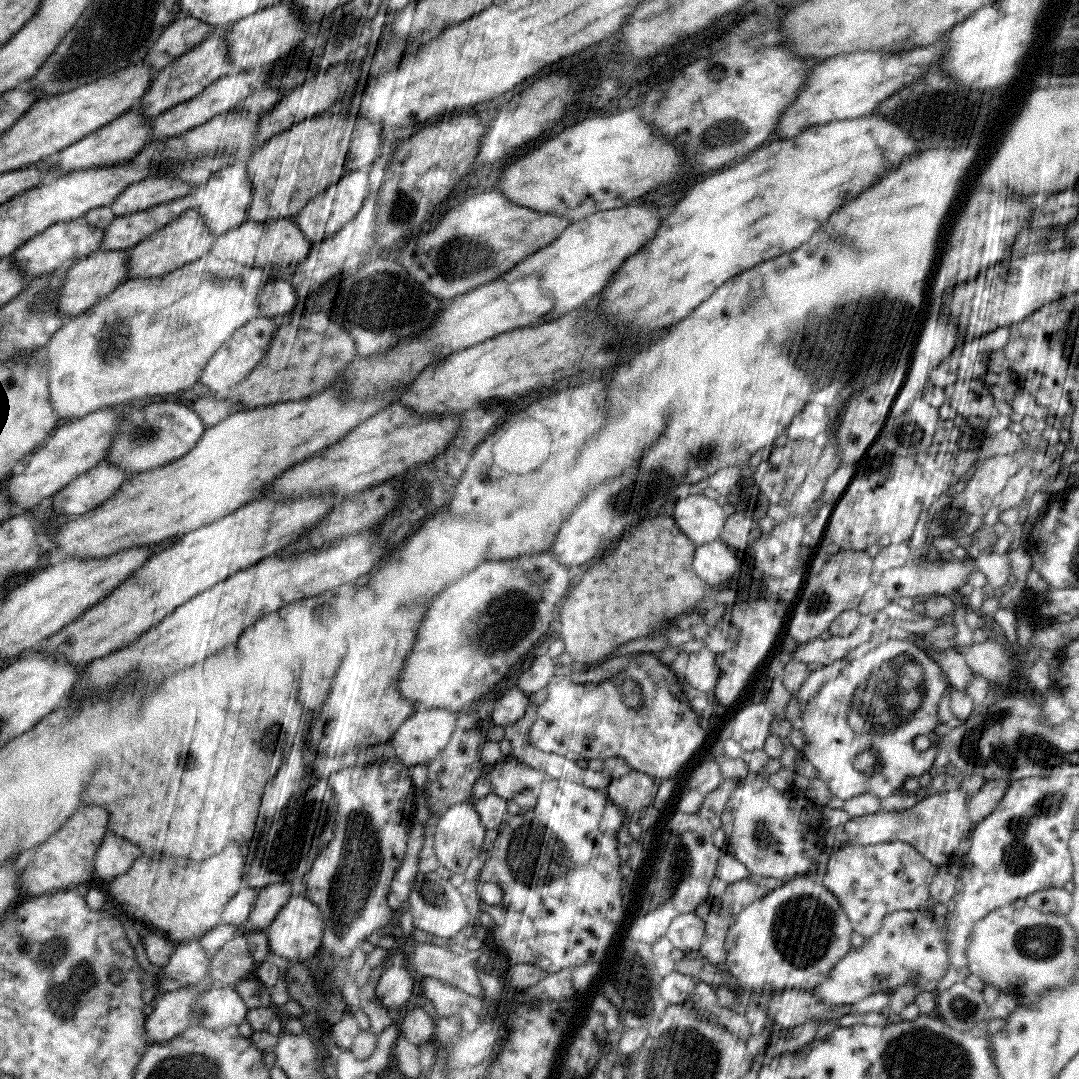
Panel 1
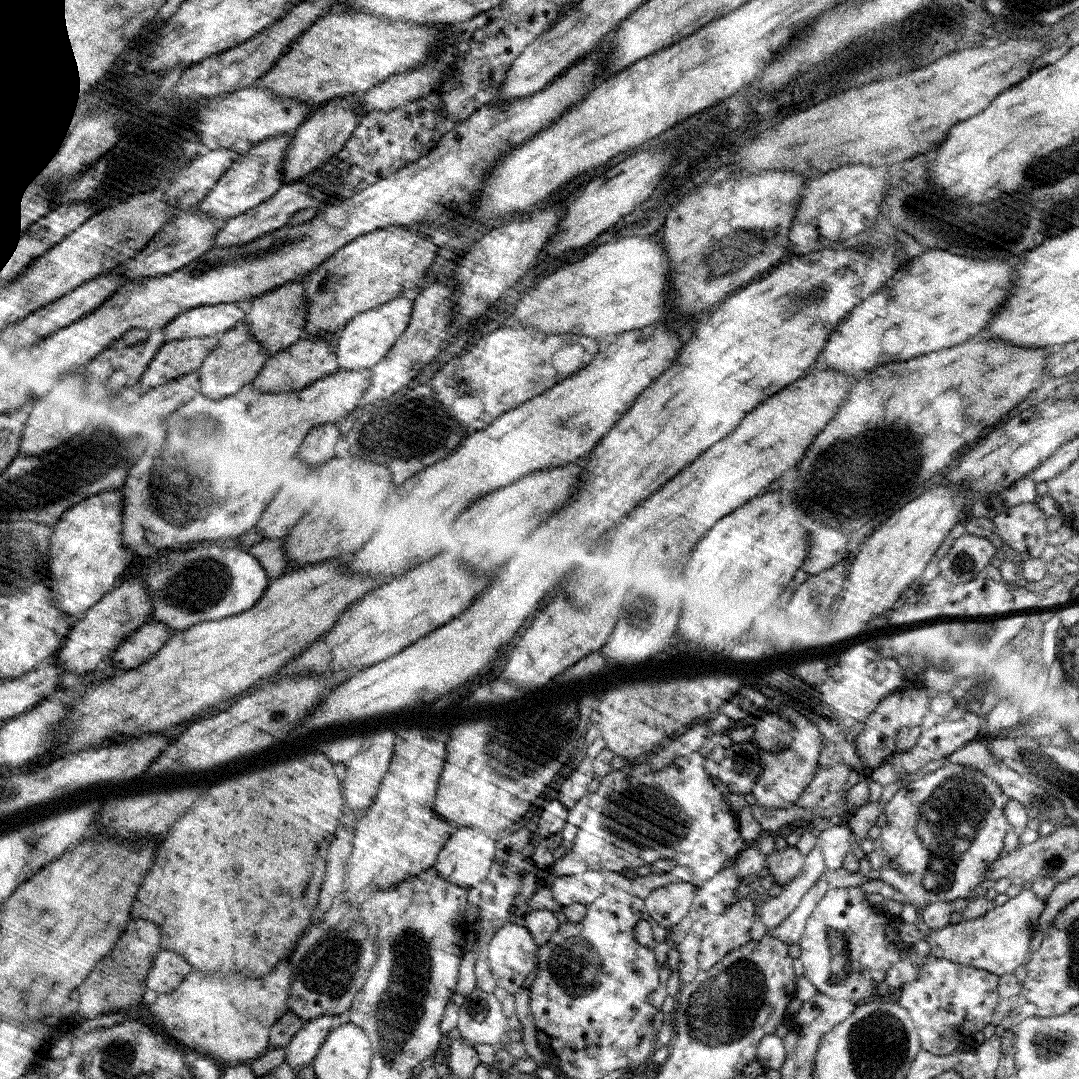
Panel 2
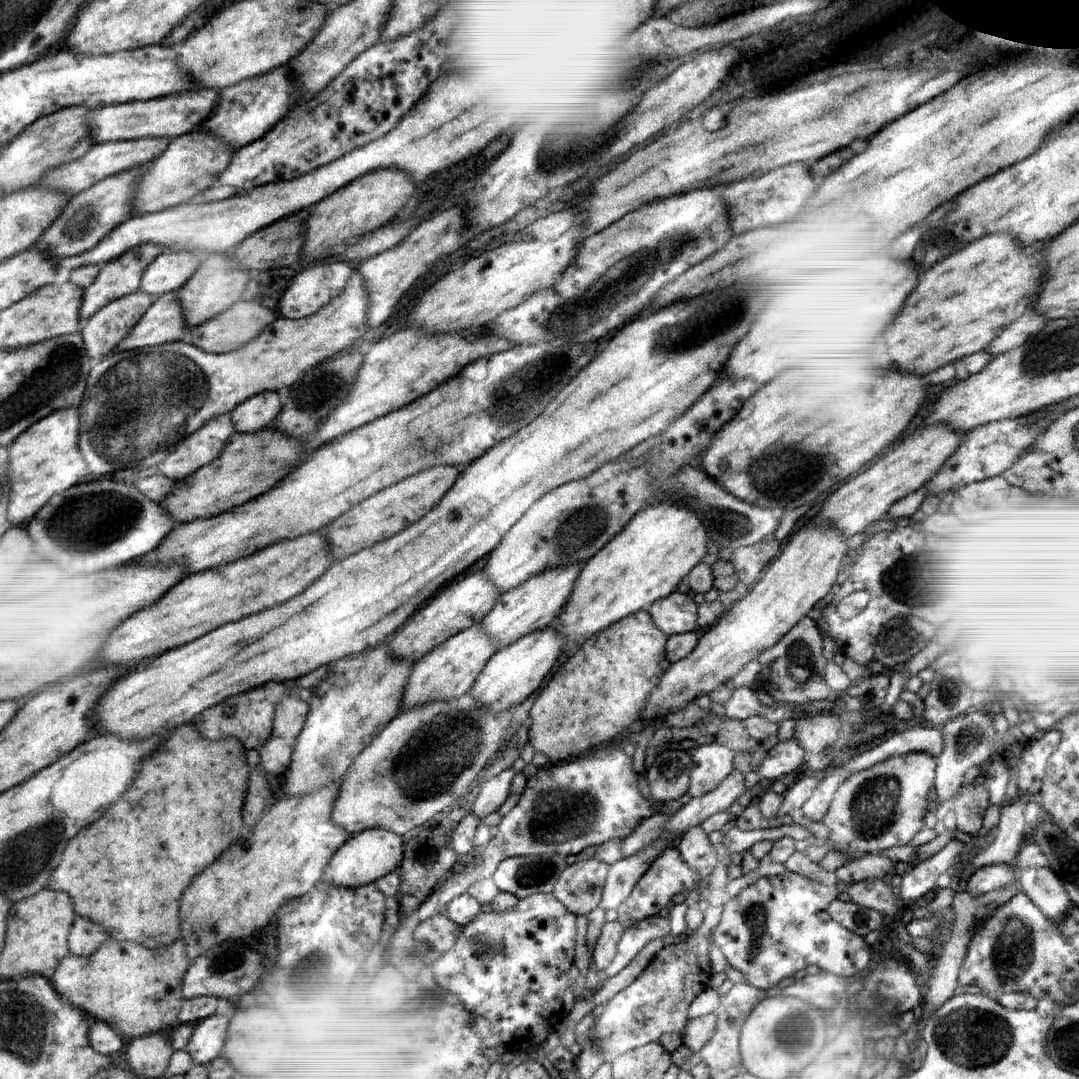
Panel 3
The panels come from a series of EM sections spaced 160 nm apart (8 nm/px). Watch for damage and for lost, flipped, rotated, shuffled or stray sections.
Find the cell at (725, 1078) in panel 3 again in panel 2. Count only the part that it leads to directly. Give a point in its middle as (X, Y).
(819, 1016)

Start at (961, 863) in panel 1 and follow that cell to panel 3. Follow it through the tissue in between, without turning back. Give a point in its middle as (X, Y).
(1020, 951)

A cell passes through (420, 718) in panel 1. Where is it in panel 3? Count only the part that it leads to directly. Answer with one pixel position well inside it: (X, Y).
(374, 853)

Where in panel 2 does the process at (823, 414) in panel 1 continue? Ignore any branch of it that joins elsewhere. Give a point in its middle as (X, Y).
(826, 547)

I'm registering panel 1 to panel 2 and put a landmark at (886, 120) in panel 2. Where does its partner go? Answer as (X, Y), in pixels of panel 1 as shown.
(868, 19)

